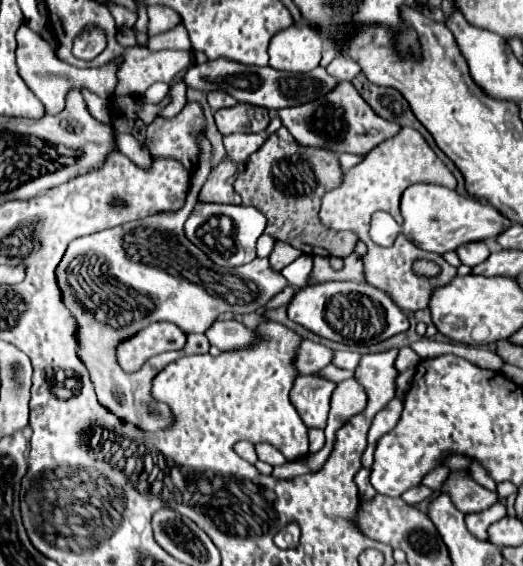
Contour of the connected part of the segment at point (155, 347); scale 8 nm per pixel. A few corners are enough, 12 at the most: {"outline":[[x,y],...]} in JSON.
{"outline":[[155,322],[117,348],[125,372],[161,352],[181,350],[185,332]]}

